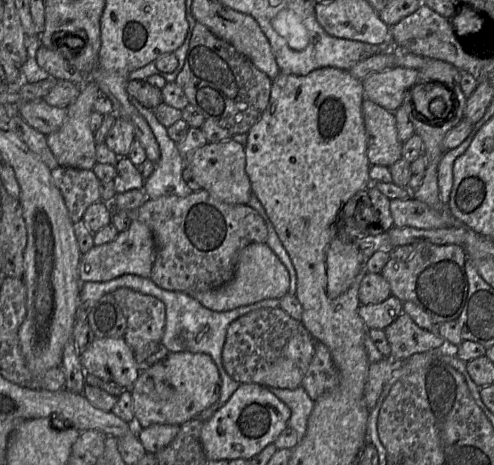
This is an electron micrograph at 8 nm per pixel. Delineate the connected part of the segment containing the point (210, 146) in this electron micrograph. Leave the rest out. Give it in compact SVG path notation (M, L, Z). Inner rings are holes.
M233 138L207 142L185 156L185 167L190 167L202 190L228 204L247 204L252 195L249 177L245 171L246 155L244 146Z

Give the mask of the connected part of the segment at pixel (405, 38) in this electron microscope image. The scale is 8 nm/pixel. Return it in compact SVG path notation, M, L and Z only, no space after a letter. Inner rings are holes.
M425 4L391 27L390 45L393 46L393 49L449 62L460 71L465 67L464 55L468 55L464 43L460 38L458 40L451 19L443 17Z

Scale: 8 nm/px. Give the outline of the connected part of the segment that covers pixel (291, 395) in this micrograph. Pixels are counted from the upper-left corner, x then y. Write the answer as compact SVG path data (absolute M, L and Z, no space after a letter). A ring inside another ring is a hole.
M302 386L295 389L266 388L289 407L291 416L288 426L297 432L299 442L306 432L308 418L314 408L315 401L309 397Z

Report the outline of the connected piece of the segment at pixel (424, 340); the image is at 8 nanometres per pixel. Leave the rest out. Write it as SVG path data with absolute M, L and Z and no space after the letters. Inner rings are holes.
M405 312L385 328L385 334L390 344L392 359L406 359L417 353L447 346L445 339L436 329L421 328Z

